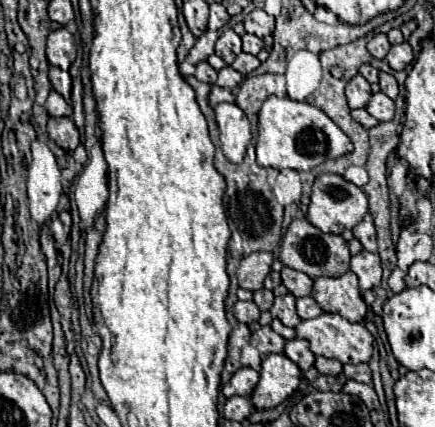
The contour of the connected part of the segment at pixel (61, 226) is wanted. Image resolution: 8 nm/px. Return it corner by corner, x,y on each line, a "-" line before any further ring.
63,211
51,221
51,235
57,243
65,243
69,239
69,231
71,231
71,215

